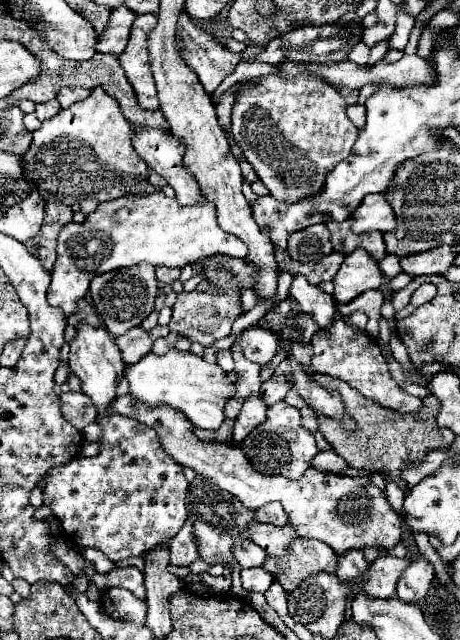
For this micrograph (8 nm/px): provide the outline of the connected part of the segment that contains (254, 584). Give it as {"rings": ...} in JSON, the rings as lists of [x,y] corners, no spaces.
{"rings":[[[255,567],[255,569],[241,569],[241,585],[249,591],[249,593],[265,593],[269,589],[269,585],[273,583],[273,577],[263,569],[263,567]]]}

